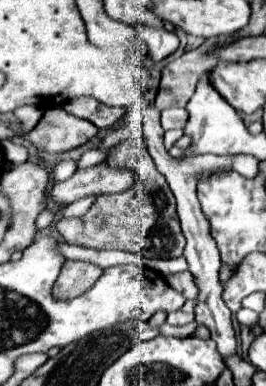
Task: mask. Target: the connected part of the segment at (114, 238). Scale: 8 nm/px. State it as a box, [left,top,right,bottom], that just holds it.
[56,140,186,258]

